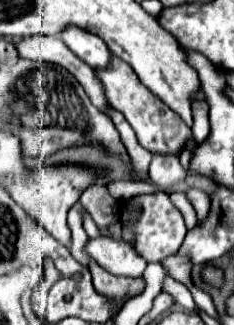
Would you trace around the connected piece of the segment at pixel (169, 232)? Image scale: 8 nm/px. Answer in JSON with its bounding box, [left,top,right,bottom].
[121,191,187,263]

